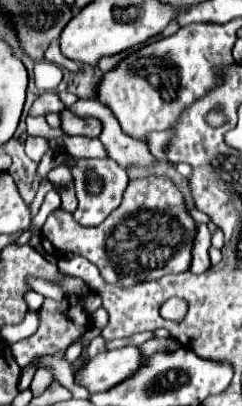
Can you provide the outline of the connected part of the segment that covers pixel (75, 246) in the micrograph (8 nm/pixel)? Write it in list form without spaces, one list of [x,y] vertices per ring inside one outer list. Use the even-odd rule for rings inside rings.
[[[138,178],[130,180],[124,192],[122,204],[110,212],[110,216],[96,228],[80,226],[70,212],[54,210],[44,222],[40,242],[46,254],[60,258],[84,256],[98,266],[102,278],[108,284],[130,288],[138,282],[156,280],[164,274],[178,274],[190,266],[190,250],[194,240],[194,220],[184,210],[184,200],[170,178]],[[150,260],[162,262],[162,266],[146,268]]]

